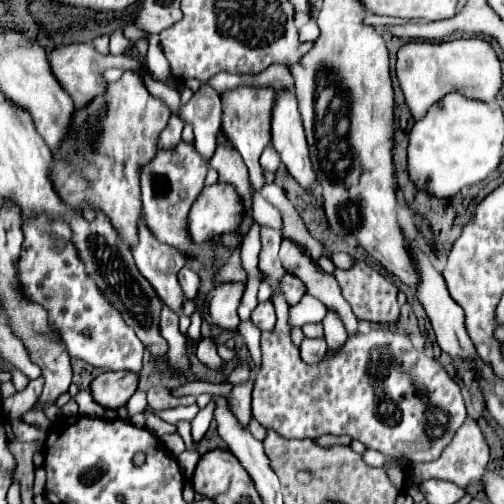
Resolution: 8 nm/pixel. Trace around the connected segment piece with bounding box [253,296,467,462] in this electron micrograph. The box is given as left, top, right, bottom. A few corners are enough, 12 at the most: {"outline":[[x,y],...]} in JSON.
{"outline":[[289,304],[261,334],[253,418],[285,438],[347,434],[437,460],[459,384],[389,328],[317,364]]}

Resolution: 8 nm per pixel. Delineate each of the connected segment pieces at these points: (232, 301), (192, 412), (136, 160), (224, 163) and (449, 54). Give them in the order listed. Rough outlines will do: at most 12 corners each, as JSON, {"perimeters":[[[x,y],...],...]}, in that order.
{"perimeters":[[[229,282],[205,296],[203,318],[231,330],[245,286]],[[196,404],[187,407],[155,411],[145,410],[168,423],[190,422],[200,409]],[[127,70],[75,112],[51,178],[137,242],[167,104]],[[217,146],[211,166],[221,184],[235,186],[243,214],[251,214],[255,190],[241,154]],[[483,38],[407,42],[397,80],[415,120],[445,94],[495,102]]]}

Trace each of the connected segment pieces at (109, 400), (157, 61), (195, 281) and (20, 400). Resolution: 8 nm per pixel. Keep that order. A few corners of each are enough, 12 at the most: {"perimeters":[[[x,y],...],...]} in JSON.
{"perimeters":[[[103,372],[91,396],[119,410],[135,394],[139,374]],[[149,34],[147,64],[157,80],[171,78],[159,36]],[[189,266],[179,272],[185,298],[193,300],[199,276]],[[43,378],[3,400],[9,418],[21,420],[43,390]]]}

